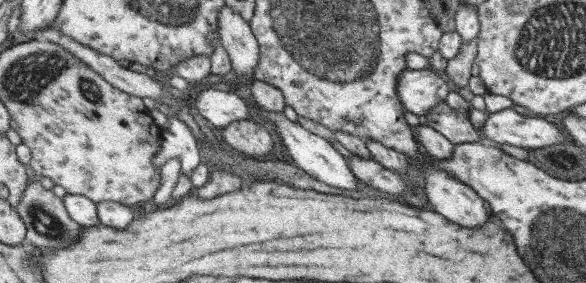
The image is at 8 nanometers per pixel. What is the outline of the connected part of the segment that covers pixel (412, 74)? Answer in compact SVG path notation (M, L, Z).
M429 68L407 69L400 74L398 95L407 111L425 117L441 101L448 98L451 86Z

